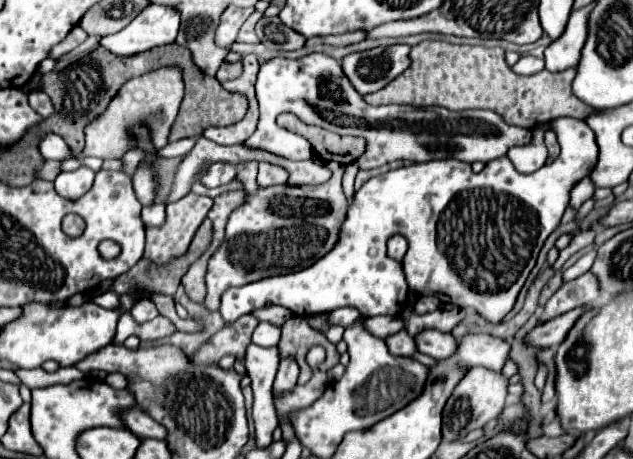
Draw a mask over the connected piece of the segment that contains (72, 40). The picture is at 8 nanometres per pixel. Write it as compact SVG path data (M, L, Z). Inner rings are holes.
M72 28L70 30L70 34L50 52L50 58L60 58L60 56L64 56L64 54L68 54L68 52L72 52L76 46L80 46L84 40L88 38L88 34L86 32L82 32L82 28Z

